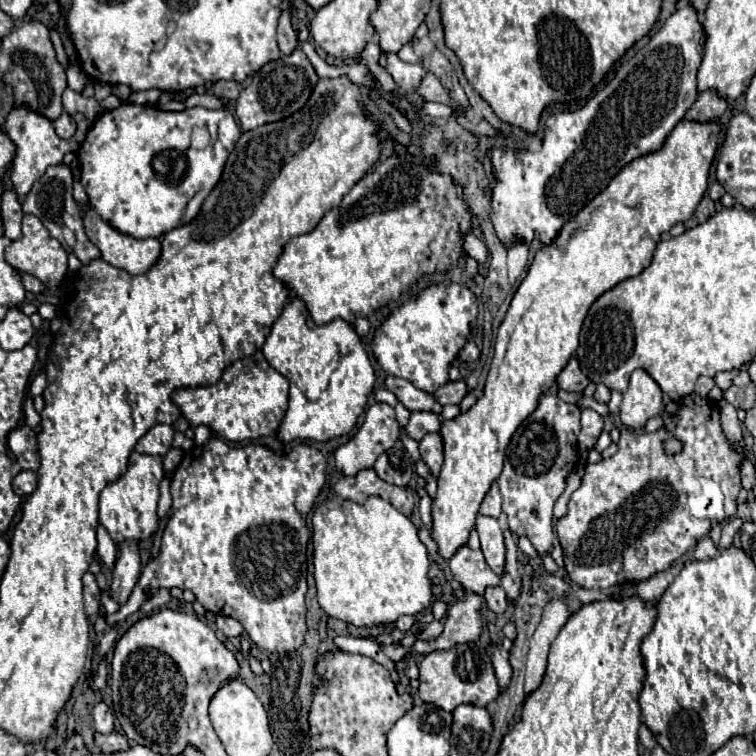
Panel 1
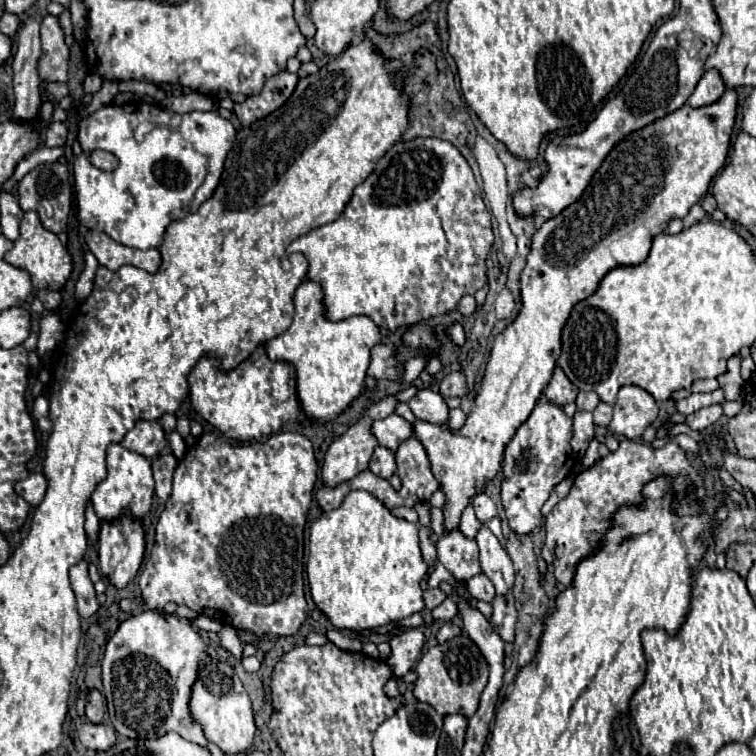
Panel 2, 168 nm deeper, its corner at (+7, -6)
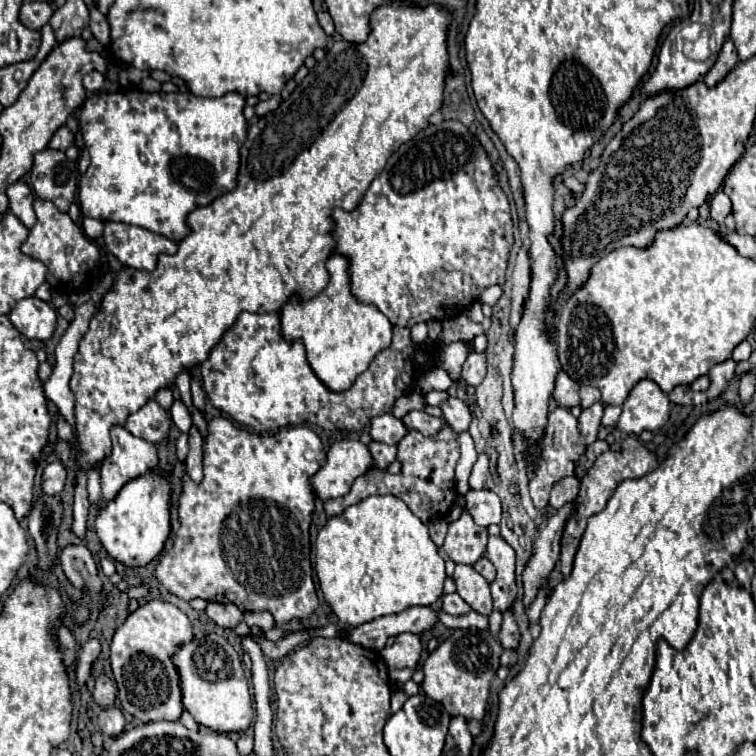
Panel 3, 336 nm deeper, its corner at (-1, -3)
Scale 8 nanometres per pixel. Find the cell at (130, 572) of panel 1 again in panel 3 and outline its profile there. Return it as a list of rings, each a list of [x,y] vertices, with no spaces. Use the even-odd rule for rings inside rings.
[[[151,470],[149,474],[141,474],[141,478],[133,478],[121,488],[121,494],[107,502],[97,518],[95,530],[109,552],[111,558],[123,562],[125,566],[145,566],[149,564],[165,546],[165,540],[171,532],[171,480],[169,476]]]

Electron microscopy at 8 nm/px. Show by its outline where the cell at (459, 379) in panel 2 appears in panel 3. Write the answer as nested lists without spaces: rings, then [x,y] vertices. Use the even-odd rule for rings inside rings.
[[[469,352],[463,370],[461,370],[461,378],[469,384],[469,386],[479,386],[481,380],[485,378],[487,372],[487,356],[485,352]]]

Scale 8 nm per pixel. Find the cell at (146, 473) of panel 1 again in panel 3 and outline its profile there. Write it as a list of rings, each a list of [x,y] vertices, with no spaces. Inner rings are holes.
[[[113,426],[111,454],[101,466],[103,500],[113,500],[129,480],[153,470],[157,462],[157,448],[151,442],[129,434],[123,426]]]

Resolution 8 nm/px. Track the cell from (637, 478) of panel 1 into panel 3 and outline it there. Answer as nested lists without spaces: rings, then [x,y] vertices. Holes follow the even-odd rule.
[[[627,436],[623,442],[621,442],[621,452],[611,452],[607,450],[605,454],[601,454],[593,468],[585,474],[585,478],[581,480],[581,490],[579,490],[579,496],[575,500],[575,512],[569,516],[567,520],[567,526],[565,526],[565,532],[563,532],[563,538],[561,538],[561,574],[567,578],[571,574],[571,568],[573,568],[573,558],[575,558],[575,552],[577,552],[577,546],[579,546],[579,540],[585,532],[585,524],[587,520],[601,512],[607,504],[607,500],[613,496],[615,488],[619,482],[627,480],[627,478],[641,478],[645,476],[647,472],[655,470],[657,468],[657,456],[653,452],[649,452],[635,436]]]

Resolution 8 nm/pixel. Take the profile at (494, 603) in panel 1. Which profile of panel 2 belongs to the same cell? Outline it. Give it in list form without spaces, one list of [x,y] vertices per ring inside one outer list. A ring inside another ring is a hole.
[[[483,573],[477,575],[477,577],[473,577],[473,579],[469,579],[467,581],[467,589],[469,589],[469,593],[475,599],[485,601],[485,603],[491,603],[493,597],[495,597],[495,587],[493,587],[493,583]]]

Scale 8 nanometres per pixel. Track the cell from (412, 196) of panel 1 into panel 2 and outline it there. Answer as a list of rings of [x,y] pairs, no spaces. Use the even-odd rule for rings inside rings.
[[[427,137],[427,139],[415,139],[415,141],[399,141],[395,143],[377,163],[377,167],[373,169],[373,173],[353,191],[351,201],[345,205],[343,213],[333,221],[327,223],[323,227],[313,229],[311,233],[299,237],[297,241],[293,241],[289,245],[289,251],[297,251],[303,253],[305,259],[309,261],[309,271],[307,271],[307,281],[315,281],[319,283],[321,291],[323,291],[323,309],[325,309],[325,317],[329,321],[343,321],[347,317],[353,315],[367,315],[375,325],[379,327],[387,327],[387,329],[397,329],[397,327],[409,327],[413,323],[419,323],[423,319],[429,319],[437,313],[447,313],[451,309],[457,307],[459,299],[465,293],[475,293],[477,289],[485,287],[487,283],[487,267],[485,267],[485,257],[491,251],[491,243],[493,243],[493,231],[491,231],[491,215],[481,199],[479,187],[475,183],[473,171],[467,165],[467,161],[463,159],[463,155],[459,153],[457,147],[453,147],[449,141],[437,139],[437,137]]]

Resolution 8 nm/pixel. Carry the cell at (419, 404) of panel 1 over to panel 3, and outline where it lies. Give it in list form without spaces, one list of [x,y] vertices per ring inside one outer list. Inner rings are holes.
[[[451,396],[447,402],[441,404],[441,410],[443,410],[443,420],[445,420],[457,434],[469,430],[469,424],[471,424],[471,420],[473,420],[473,414],[471,414],[469,406],[467,406],[463,400]]]

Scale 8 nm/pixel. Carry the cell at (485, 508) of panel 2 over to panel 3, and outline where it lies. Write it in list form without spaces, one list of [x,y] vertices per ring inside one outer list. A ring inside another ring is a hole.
[[[483,488],[483,490],[469,490],[465,494],[465,508],[473,516],[473,520],[487,528],[491,524],[499,524],[501,520],[501,500],[495,492]]]

